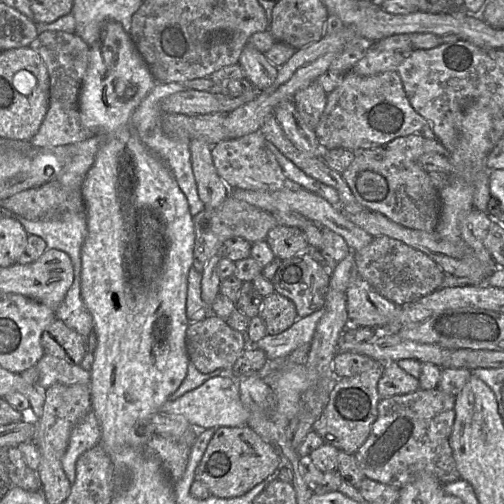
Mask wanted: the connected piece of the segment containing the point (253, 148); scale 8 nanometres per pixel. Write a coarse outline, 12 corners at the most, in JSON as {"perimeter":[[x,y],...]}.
{"perimeter":[[255,132],[212,145],[230,190],[297,191]]}

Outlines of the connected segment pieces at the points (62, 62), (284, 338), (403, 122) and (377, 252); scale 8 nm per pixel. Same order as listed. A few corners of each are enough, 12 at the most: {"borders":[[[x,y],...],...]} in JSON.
{"borders":[[[43,31],[30,44],[49,74],[49,106],[34,148],[82,142],[93,132],[79,95],[90,46]],[[323,308],[297,319],[280,334],[266,335],[246,350],[262,349],[269,361],[311,344]],[[397,71],[343,74],[314,133],[353,152],[435,138]],[[377,237],[353,253],[357,275],[396,306],[441,287],[425,254]]]}

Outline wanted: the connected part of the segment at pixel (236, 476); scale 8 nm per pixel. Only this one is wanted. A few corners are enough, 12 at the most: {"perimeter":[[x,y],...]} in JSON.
{"perimeter":[[219,427],[195,471],[231,499],[275,477],[276,450],[252,429]]}

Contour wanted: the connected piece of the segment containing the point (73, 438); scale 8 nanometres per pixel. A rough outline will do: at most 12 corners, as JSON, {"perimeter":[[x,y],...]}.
{"perimeter":[[90,411],[71,431],[62,458],[71,486],[76,462],[99,444],[100,426]]}

